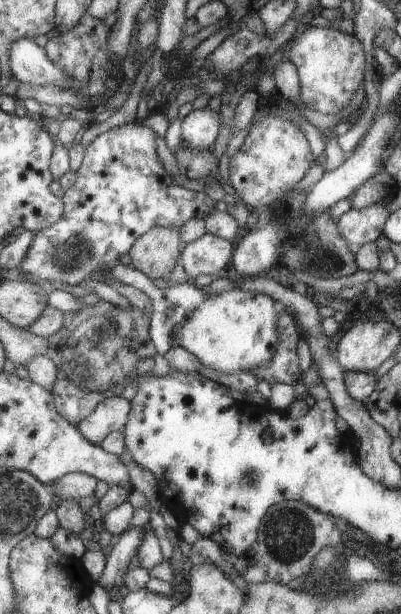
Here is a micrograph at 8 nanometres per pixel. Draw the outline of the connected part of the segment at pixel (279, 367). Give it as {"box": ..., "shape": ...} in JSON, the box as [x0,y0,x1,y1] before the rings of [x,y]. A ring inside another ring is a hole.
{"box":[250,309,301,387],"shape":[[[280,309],[278,314],[278,344],[274,350],[272,361],[266,365],[258,366],[250,370],[258,380],[266,380],[270,387],[278,383],[294,385],[301,378],[299,370],[299,356],[297,356],[297,344],[299,344],[299,328],[295,324],[295,318]]]}

